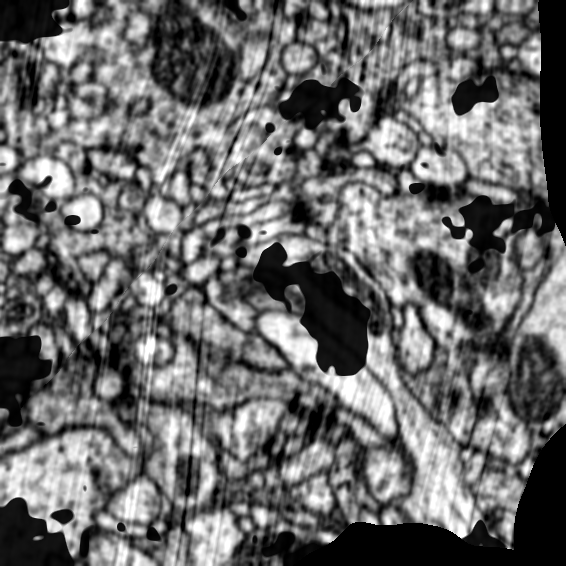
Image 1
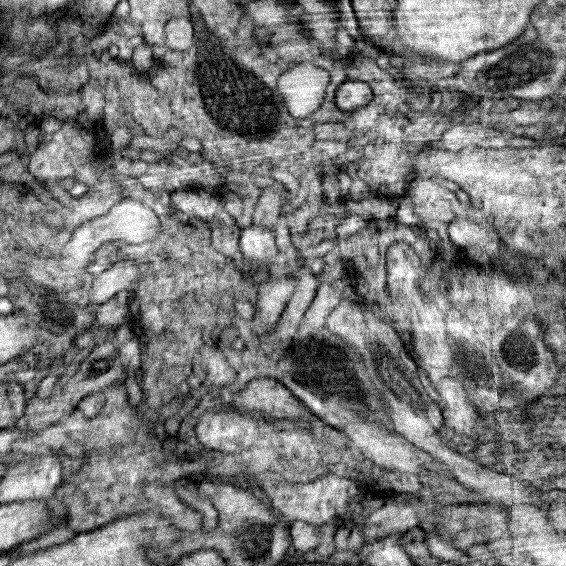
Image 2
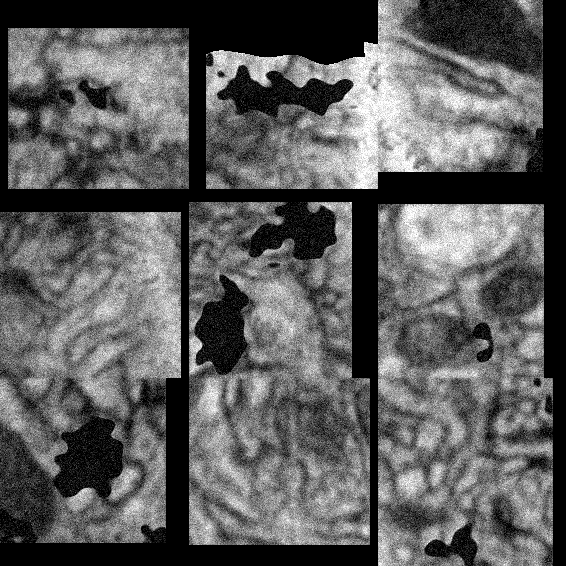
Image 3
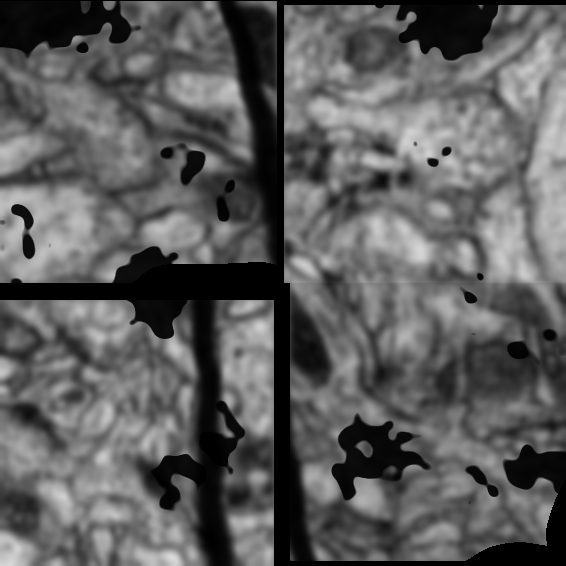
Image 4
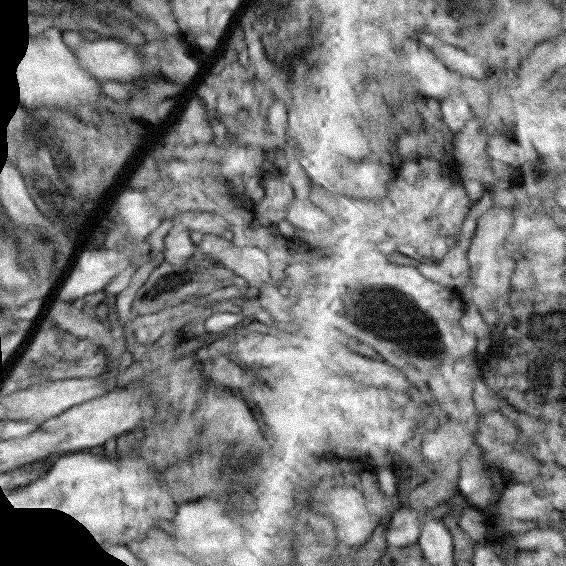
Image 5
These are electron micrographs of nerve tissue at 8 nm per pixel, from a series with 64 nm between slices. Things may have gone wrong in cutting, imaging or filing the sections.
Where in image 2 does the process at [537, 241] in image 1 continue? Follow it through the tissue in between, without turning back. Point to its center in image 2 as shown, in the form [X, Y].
[556, 330]

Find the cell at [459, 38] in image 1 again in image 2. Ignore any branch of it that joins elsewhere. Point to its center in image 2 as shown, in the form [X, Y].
[531, 113]

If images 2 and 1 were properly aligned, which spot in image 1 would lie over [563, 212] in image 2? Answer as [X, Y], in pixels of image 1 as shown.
[526, 148]

